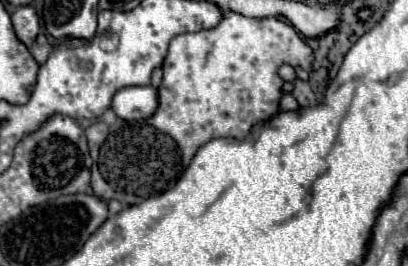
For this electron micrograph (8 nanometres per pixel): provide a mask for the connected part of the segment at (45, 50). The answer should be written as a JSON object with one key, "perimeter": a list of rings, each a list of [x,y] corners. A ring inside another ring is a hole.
{"perimeter":[[[39,34],[39,36],[35,38],[33,46],[31,46],[31,54],[35,56],[35,60],[37,60],[39,64],[43,64],[43,62],[49,58],[49,52],[51,52],[51,44],[47,42],[45,34]]]}

